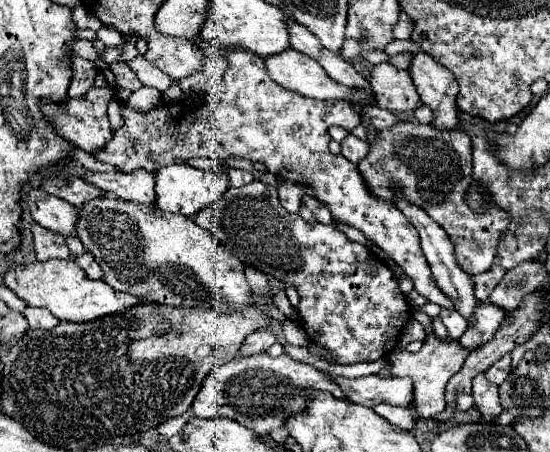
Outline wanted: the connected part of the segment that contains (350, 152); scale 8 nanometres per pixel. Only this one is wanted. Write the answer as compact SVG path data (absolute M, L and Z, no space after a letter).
M347 134L341 142L341 154L345 158L349 158L353 164L357 164L359 160L363 160L367 156L367 150L369 150L369 144L353 134Z

